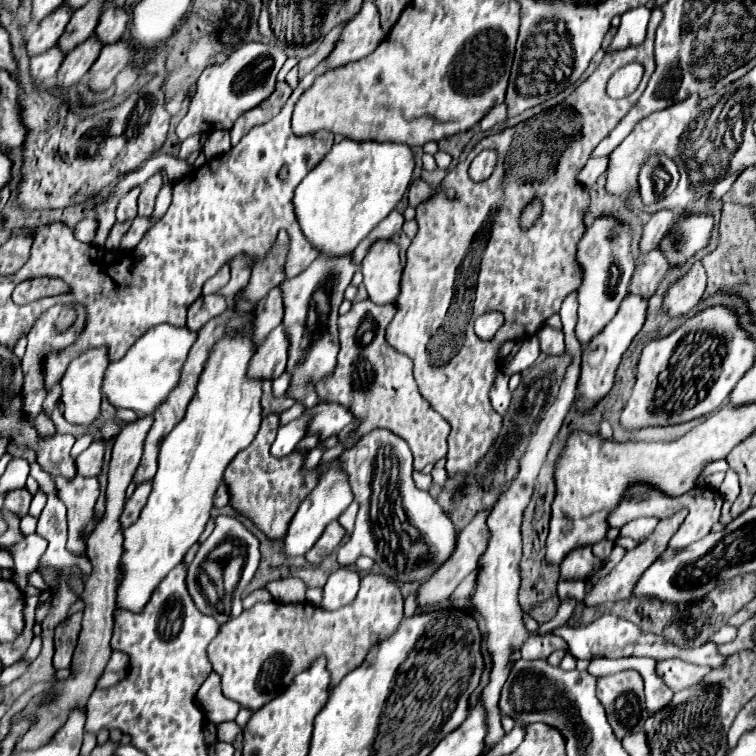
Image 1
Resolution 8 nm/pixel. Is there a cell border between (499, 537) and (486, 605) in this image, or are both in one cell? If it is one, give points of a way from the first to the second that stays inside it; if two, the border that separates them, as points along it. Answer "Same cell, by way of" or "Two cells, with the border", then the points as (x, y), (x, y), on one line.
Same cell, by way of (492, 576)

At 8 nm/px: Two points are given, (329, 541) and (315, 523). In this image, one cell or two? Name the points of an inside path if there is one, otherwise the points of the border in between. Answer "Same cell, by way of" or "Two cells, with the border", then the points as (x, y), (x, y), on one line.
Two cells, with the border (305, 557), (306, 552), (309, 552), (310, 548), (320, 539), (326, 526), (330, 522), (338, 521)

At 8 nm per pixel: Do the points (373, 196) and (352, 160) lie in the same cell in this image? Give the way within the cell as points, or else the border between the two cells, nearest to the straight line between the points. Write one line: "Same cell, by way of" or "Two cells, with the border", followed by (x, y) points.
Same cell, by way of (370, 185)

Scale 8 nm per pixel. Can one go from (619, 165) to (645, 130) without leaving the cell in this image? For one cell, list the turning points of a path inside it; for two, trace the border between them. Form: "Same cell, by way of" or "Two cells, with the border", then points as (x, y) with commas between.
Same cell, by way of (632, 147)

